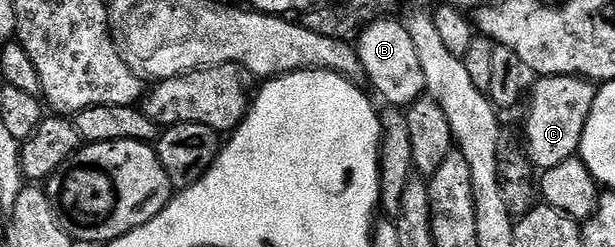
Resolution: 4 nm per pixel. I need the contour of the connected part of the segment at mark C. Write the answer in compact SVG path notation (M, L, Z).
M545 75L534 82L529 87L527 120L523 123L523 131L527 134L525 154L532 168L545 172L553 169L553 165L561 165L561 161L576 158L597 87L592 80L578 75Z

